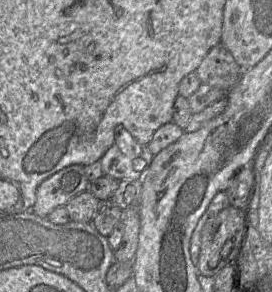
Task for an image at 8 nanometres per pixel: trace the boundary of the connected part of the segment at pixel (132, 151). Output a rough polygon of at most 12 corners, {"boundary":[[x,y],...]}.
{"boundary":[[117,126],[113,145],[99,161],[103,175],[141,181],[133,160],[153,157],[126,129]]}

